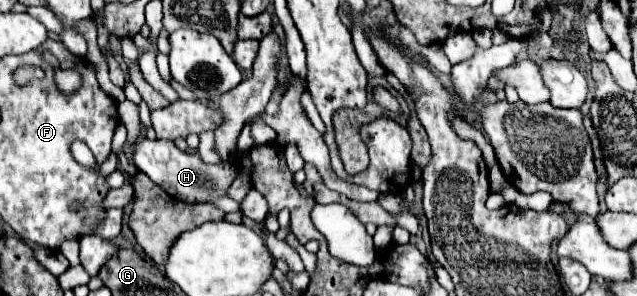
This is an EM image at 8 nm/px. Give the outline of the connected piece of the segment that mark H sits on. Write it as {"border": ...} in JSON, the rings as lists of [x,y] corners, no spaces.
{"border":[[[140,136],[138,142],[134,144],[132,162],[152,182],[156,182],[168,194],[172,194],[174,198],[180,198],[184,202],[212,202],[212,198],[226,194],[226,188],[238,176],[236,166],[230,162],[222,162],[222,164],[214,164],[214,166],[204,164],[200,160],[200,156],[178,150],[172,140],[150,140],[146,136]]]}

